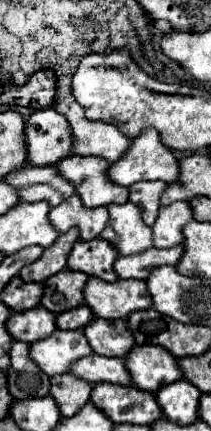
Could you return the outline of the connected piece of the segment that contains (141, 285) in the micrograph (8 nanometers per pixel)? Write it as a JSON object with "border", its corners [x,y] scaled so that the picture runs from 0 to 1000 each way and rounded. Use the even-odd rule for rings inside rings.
{"border":[[[431,643],[403,661],[403,708],[479,740],[592,740],[630,722],[725,712],[687,652],[555,647],[536,657]]]}

